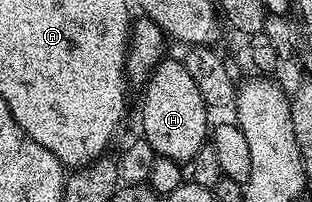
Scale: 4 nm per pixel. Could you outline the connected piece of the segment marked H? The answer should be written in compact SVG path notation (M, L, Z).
M164 58L154 67L154 72L144 85L142 96L141 135L150 144L155 156L172 158L179 162L190 161L208 140L206 112L208 106L196 86L196 82L186 72L181 59Z

